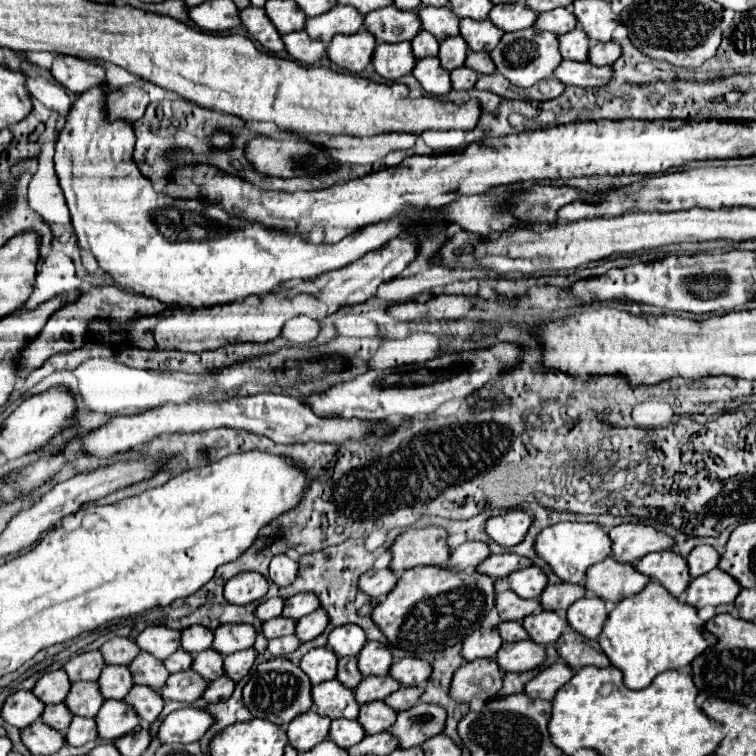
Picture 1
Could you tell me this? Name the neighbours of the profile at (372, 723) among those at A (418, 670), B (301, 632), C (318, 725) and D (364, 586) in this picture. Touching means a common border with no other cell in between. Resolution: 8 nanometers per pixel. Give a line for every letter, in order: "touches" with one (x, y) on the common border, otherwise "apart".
A: apart
B: apart
C: apart
D: apart

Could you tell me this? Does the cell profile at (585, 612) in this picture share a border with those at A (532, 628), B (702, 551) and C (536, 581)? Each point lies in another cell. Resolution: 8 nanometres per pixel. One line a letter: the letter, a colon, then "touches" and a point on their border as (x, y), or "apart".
A: touches (567, 621)
B: apart
C: apart

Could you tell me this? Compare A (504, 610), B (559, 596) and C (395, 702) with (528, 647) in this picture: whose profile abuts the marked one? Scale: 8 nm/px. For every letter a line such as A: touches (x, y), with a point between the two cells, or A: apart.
A: apart
B: apart
C: apart

